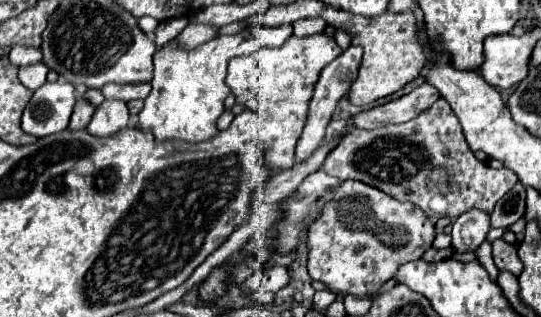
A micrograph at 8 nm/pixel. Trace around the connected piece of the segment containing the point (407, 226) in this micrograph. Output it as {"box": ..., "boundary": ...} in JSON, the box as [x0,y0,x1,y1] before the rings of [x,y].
{"box":[307,180,435,298],"boundary":[[[345,180],[331,190],[333,198],[323,206],[321,214],[307,228],[307,270],[313,280],[323,282],[329,290],[339,294],[353,294],[359,298],[373,296],[379,288],[397,274],[399,266],[421,258],[435,238],[435,224],[413,204],[399,202],[385,192],[367,186],[359,180]]]}

